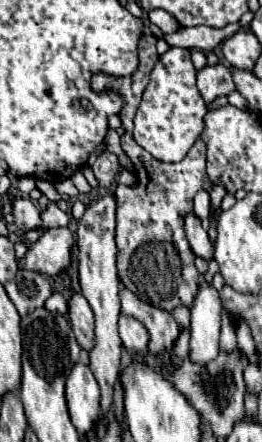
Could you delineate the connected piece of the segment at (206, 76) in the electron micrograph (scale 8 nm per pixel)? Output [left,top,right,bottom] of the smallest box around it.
[198,63,236,103]

